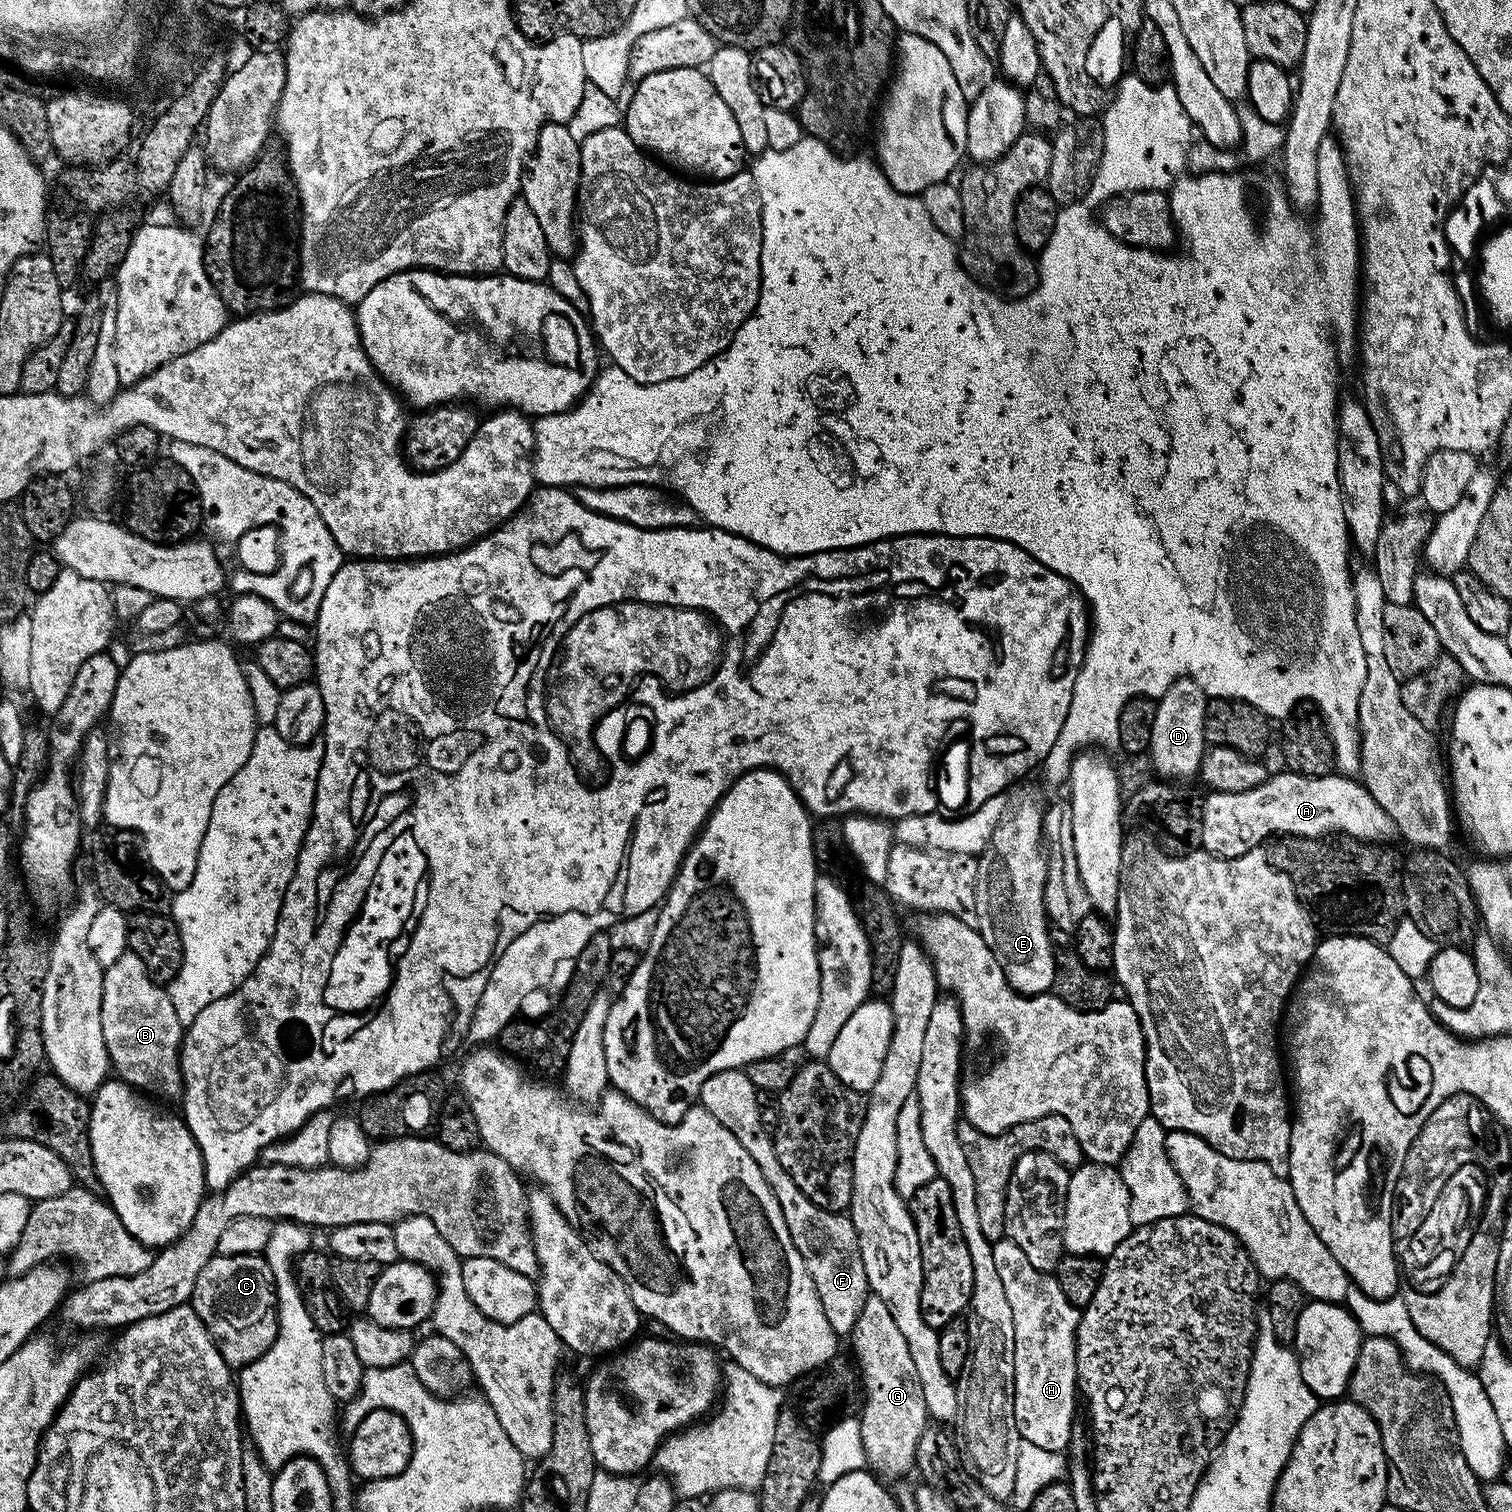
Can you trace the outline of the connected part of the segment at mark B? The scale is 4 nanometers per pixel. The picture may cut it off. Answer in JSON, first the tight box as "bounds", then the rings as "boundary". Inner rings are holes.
{"bounds":[102,952,185,1096],"boundary":[[[124,952],[114,966],[104,969],[102,982],[102,1038],[106,1038],[106,1050],[115,1075],[125,1084],[141,1093],[153,1092],[156,1096],[176,1096],[182,1092],[178,1053],[184,1040],[185,1025],[181,1024],[174,1002],[170,1002],[167,987],[156,984],[150,978],[142,958],[133,952]]]}

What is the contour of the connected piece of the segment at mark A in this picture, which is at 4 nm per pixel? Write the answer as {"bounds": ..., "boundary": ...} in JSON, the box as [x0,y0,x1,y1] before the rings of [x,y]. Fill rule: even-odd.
{"bounds":[1198,770,1397,860],"boundary":[[[1289,770],[1281,771],[1277,776],[1276,773],[1269,775],[1268,779],[1263,780],[1254,790],[1242,790],[1241,792],[1209,791],[1208,797],[1204,800],[1204,809],[1201,807],[1198,812],[1199,847],[1210,853],[1211,856],[1221,856],[1229,860],[1261,847],[1265,841],[1277,834],[1289,836],[1343,834],[1352,836],[1355,840],[1369,842],[1388,842],[1391,841],[1391,836],[1397,835],[1396,824],[1390,818],[1390,814],[1386,814],[1386,810],[1382,810],[1382,806],[1378,806],[1378,802],[1359,779],[1351,780],[1350,777],[1338,776],[1339,774],[1308,777]]]}

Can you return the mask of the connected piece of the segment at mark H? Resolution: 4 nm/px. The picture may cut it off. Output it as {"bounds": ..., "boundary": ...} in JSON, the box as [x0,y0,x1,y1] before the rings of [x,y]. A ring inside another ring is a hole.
{"bounds":[992,1238,1081,1453],"boundary":[[[1001,1238],[993,1243],[992,1249],[998,1275],[1006,1289],[1006,1299],[1010,1302],[1010,1314],[1014,1314],[1014,1414],[1021,1441],[1042,1446],[1042,1450],[1063,1453],[1072,1440],[1072,1423],[1076,1420],[1076,1331],[1081,1309],[1075,1308],[1066,1294],[1062,1294],[1062,1286],[1058,1286],[1055,1275],[1034,1270],[1026,1254],[1022,1254],[1012,1240]]]}

